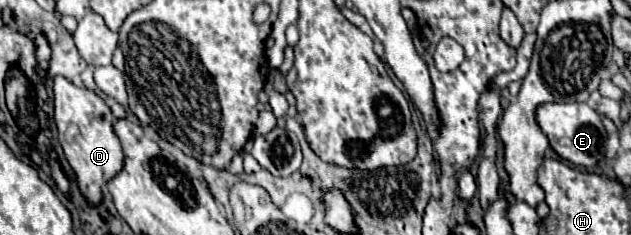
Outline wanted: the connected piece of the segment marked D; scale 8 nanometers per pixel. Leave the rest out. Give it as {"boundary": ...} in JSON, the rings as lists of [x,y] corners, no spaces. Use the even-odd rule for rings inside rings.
{"boundary":[[[65,77],[53,79],[53,93],[55,93],[55,123],[59,127],[59,141],[65,151],[65,157],[73,171],[77,173],[79,189],[87,197],[91,205],[97,205],[101,201],[101,185],[107,183],[117,171],[123,167],[123,151],[119,145],[117,135],[113,133],[113,113],[107,107],[107,103],[91,89],[77,87]],[[75,125],[77,133],[67,139],[69,127]]]}

